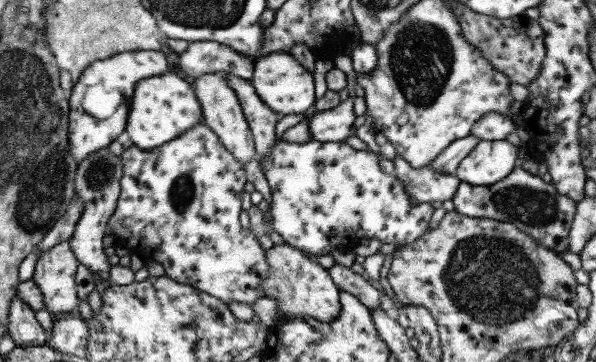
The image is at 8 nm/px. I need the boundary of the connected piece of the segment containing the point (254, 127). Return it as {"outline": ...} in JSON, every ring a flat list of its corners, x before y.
{"outline":[[224,75,224,80,230,84,230,89,236,94,236,99,242,109,250,134,253,136,254,159,265,161,270,158,274,146,275,125,282,118,278,113,270,111,255,94,249,80,242,80,232,75]]}

